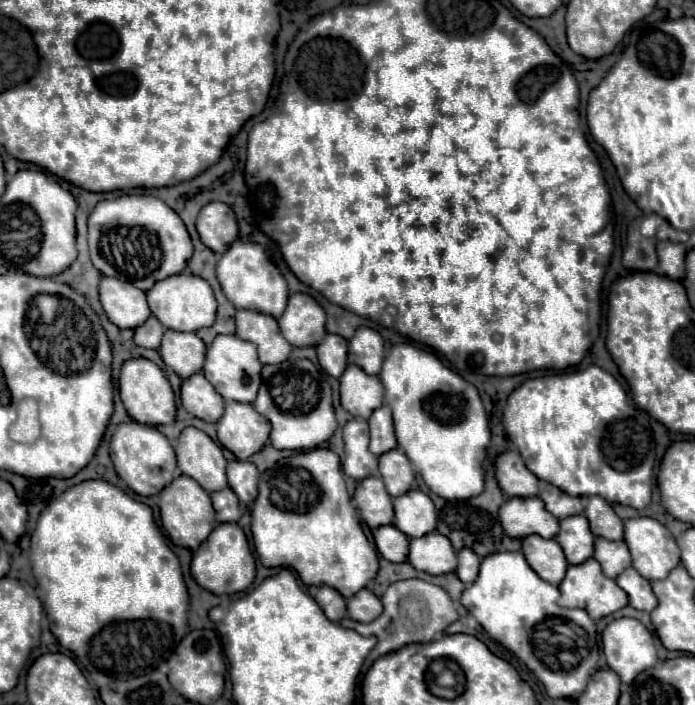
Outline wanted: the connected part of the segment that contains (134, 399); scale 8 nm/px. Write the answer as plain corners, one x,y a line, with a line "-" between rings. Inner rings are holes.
143,357
125,361
121,367
121,377
119,377
119,393
121,393
121,401
127,413
137,423
165,425
165,423
175,421
175,395
173,395
171,383
153,361
143,359

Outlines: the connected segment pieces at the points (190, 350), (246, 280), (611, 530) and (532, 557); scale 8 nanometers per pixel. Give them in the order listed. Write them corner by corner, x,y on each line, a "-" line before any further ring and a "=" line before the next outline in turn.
165,331
159,353
169,369
173,369
181,379
199,373
205,363
207,345
195,333
=
235,239
231,247
217,261
217,279
225,297
235,305
235,309
251,307
251,311
263,311
265,315
273,315
279,319
287,307
289,289
279,269
267,261
267,255
261,245
=
593,495
587,499
585,517
589,519
593,535
605,537
609,541
621,541
623,539
623,521
617,517
613,507
603,497
=
529,535
523,539
523,553
531,569
545,581
559,585
569,567
563,549
555,539
543,539
539,535

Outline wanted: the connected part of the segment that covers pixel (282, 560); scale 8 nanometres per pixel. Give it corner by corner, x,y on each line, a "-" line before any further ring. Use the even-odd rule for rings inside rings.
331,449
299,453
261,475
259,497
251,513
251,533
263,565
293,567
305,585
331,585
343,597
351,597
377,575
377,553
361,529
345,487
341,461
-
303,493
315,493
315,499
299,499

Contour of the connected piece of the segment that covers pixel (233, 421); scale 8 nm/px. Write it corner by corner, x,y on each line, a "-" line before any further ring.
227,401
223,417
217,421
219,443
241,461
257,453
267,443
269,433
271,423
249,403

